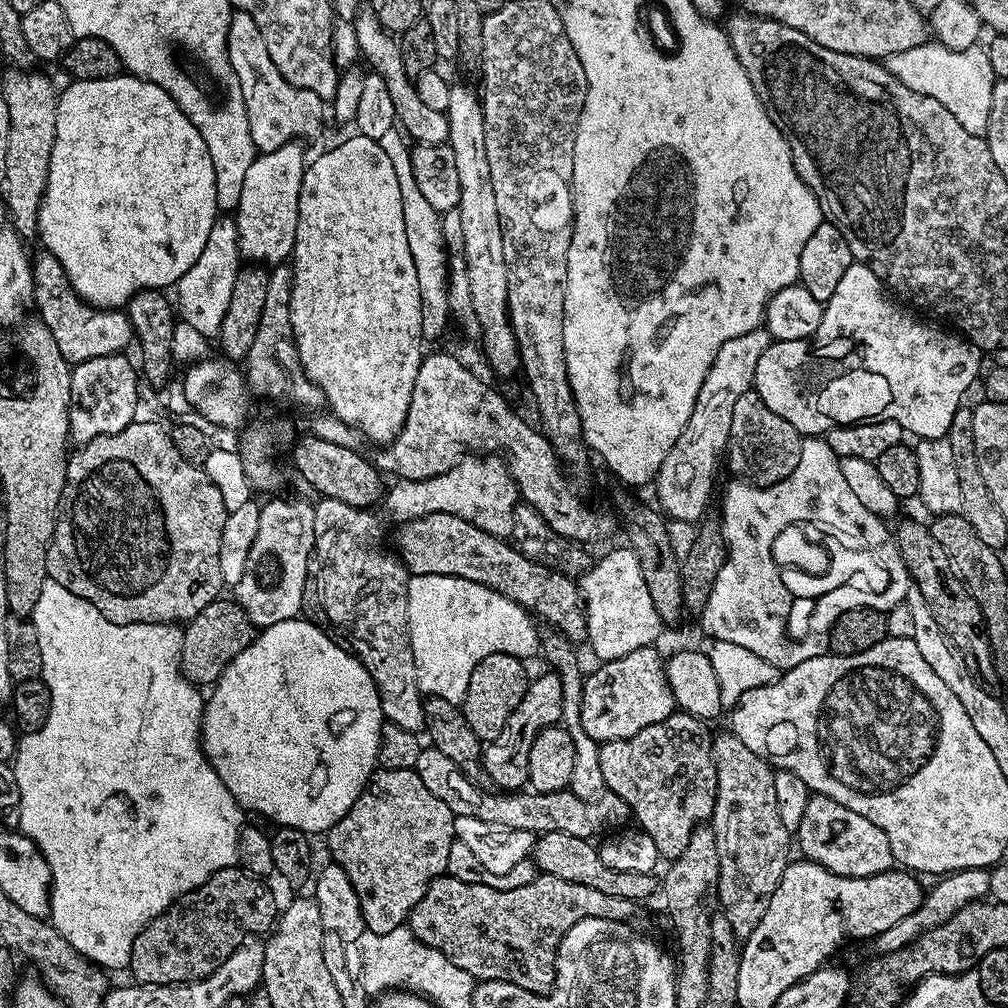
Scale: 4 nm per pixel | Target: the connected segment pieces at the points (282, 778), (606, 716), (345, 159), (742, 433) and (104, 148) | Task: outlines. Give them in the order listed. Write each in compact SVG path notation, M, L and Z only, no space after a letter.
M304 619L274 622L274 626L263 629L225 666L224 672L211 685L212 693L207 693L206 696L204 717L200 719L200 746L210 766L214 766L218 778L222 778L226 790L234 794L234 798L245 813L257 812L258 815L273 820L273 825L282 828L297 828L299 832L305 834L313 834L312 832L324 834L347 814L350 806L354 806L354 802L358 802L358 794L362 794L366 782L376 771L380 731L386 721L382 714L382 702L378 698L378 690L374 686L374 678L370 678L366 666L362 666L360 659L343 643L335 644L318 625Z
M655 647L639 648L622 658L603 661L592 673L587 673L584 681L584 694L582 696L582 730L590 734L598 742L630 738L638 734L638 730L646 730L646 726L654 726L654 722L662 722L670 718L677 711L676 700L668 685L664 673L665 657L656 653Z
M352 134L349 140L333 146L316 161L309 163L304 170L302 190L298 198L298 234L294 250L290 257L292 266L292 293L290 294L290 322L294 326L294 342L298 346L298 358L304 373L313 386L324 395L328 403L327 411L346 422L349 428L355 428L365 441L373 440L376 446L387 446L402 430L406 414L410 410L410 398L414 394L414 378L418 378L418 366L422 359L420 344L425 343L422 334L422 294L419 293L418 275L414 258L410 254L410 245L406 240L406 227L403 221L403 202L401 187L380 141L371 140L359 134Z
M749 390L738 398L734 406L734 415L730 421L730 438L726 449L726 468L736 476L744 476L745 481L755 482L760 486L782 482L798 466L798 458L802 458L804 440L786 418L774 414L766 402L755 390Z
M121 74L110 78L97 80L72 80L69 88L59 93L56 101L56 125L54 126L54 150L50 150L50 170L46 178L46 190L38 210L38 240L43 247L58 262L62 262L62 270L66 270L66 278L70 286L82 299L96 308L111 308L120 310L128 303L128 299L136 292L147 288L157 290L175 286L190 266L194 265L198 256L205 249L206 238L209 237L210 228L214 226L218 209L216 207L216 171L214 162L210 158L210 150L206 150L206 142L202 134L182 114L178 102L162 90L162 86L154 86L154 82L146 82L142 78L131 74Z

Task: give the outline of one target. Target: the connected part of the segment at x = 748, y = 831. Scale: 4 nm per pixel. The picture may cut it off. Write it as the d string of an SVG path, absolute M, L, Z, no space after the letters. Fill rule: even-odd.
M724 730L721 736L713 735L711 741L712 761L716 767L716 801L710 826L718 842L719 911L726 922L730 922L730 930L736 939L743 942L750 938L750 934L754 934L754 926L762 922L762 914L766 914L766 906L770 906L770 898L790 862L790 834L786 826L782 826L778 798L774 798L776 772L773 765L765 757L754 754L754 750L750 750L750 746L746 746L746 742L739 740L731 730Z

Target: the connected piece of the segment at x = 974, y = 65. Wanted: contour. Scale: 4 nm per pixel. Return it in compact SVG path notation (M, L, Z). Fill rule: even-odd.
M929 42L888 57L886 67L898 78L898 82L910 86L910 90L938 98L938 102L942 102L942 106L946 106L946 110L950 110L950 114L954 114L954 118L958 118L970 134L984 136L987 133L992 87L997 78L990 70L990 58L983 47L973 46L956 52L942 43Z

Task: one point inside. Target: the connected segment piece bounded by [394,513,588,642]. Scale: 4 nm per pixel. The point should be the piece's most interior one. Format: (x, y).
(439, 543)

